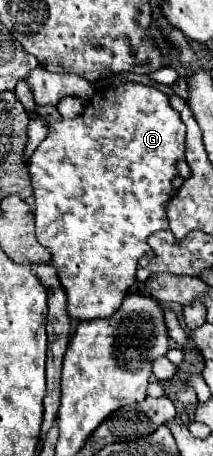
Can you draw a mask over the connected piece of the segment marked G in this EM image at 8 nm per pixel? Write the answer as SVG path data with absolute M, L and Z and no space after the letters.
M125 84L119 88L109 88L103 96L93 96L89 106L83 110L81 116L69 120L63 118L59 122L53 122L49 126L47 138L39 144L39 148L33 152L29 158L29 174L31 174L31 184L35 188L35 226L37 226L37 240L51 252L51 264L57 270L59 282L67 294L67 312L75 320L95 320L95 318L111 318L115 310L121 306L123 298L127 296L129 288L135 282L135 268L139 258L145 254L151 254L151 248L147 244L147 238L153 232L169 228L167 218L165 218L165 204L171 198L171 180L177 176L175 164L183 160L185 152L185 124L181 122L179 114L171 108L167 94L153 86L145 84Z

